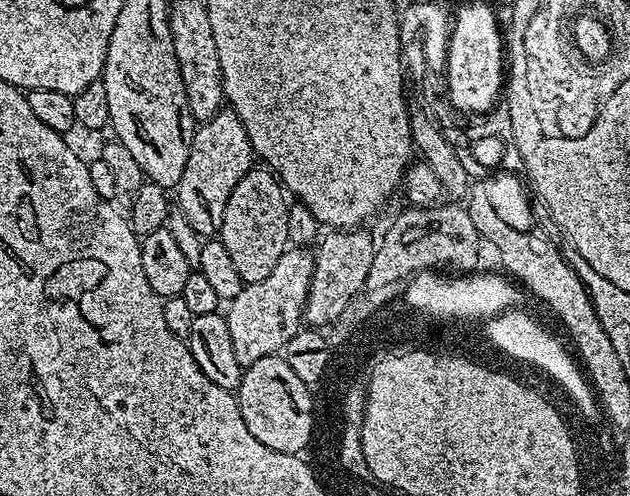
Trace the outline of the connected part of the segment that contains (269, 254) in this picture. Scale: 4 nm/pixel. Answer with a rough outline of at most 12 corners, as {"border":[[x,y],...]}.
{"border":[[253,167],[217,237],[246,284],[289,248],[285,190]]}

